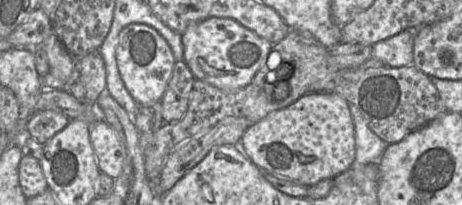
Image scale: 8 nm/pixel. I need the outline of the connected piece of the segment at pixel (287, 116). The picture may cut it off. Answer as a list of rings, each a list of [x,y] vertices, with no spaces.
[[[310,92],[285,108],[272,111],[251,124],[243,133],[239,147],[260,170],[296,180],[308,187],[327,178],[335,178],[347,171],[355,160],[355,127],[350,105],[334,92]]]

